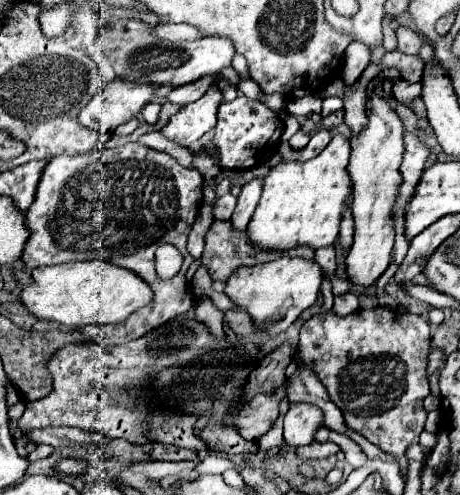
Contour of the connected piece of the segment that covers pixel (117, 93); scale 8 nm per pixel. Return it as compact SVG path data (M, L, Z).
M115 78L79 112L79 124L97 132L113 132L119 124L131 120L141 108L155 98L157 86L133 84Z

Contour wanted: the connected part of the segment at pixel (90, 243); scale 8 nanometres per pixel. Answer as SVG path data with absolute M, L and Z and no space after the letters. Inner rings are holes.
M139 142L91 150L79 156L55 156L43 170L35 202L25 214L31 238L21 260L33 270L39 266L101 258L145 278L155 294L149 306L133 312L127 322L115 326L81 328L81 334L93 342L105 346L125 344L185 314L195 304L191 284L185 278L193 256L185 246L201 200L203 176L197 168L185 168L167 152L157 152ZM163 242L175 244L185 258L173 280L161 280L155 272L155 250Z

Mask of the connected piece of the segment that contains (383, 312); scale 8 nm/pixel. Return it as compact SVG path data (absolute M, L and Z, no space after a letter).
M371 308L357 310L349 316L337 316L333 310L313 314L301 328L299 334L299 360L303 368L313 370L321 384L327 388L331 402L339 406L347 426L369 442L377 444L381 450L397 456L401 464L401 474L407 474L407 458L405 450L411 444L419 442L419 434L425 426L427 412L423 408L423 400L429 394L429 382L425 378L425 358L429 350L429 322L411 312L399 314L391 308Z

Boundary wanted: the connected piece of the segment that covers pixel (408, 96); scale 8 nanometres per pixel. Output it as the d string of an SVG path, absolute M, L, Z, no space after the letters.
M401 80L399 84L393 86L393 94L395 94L397 102L411 104L417 96L421 96L421 84L411 84L407 80Z

